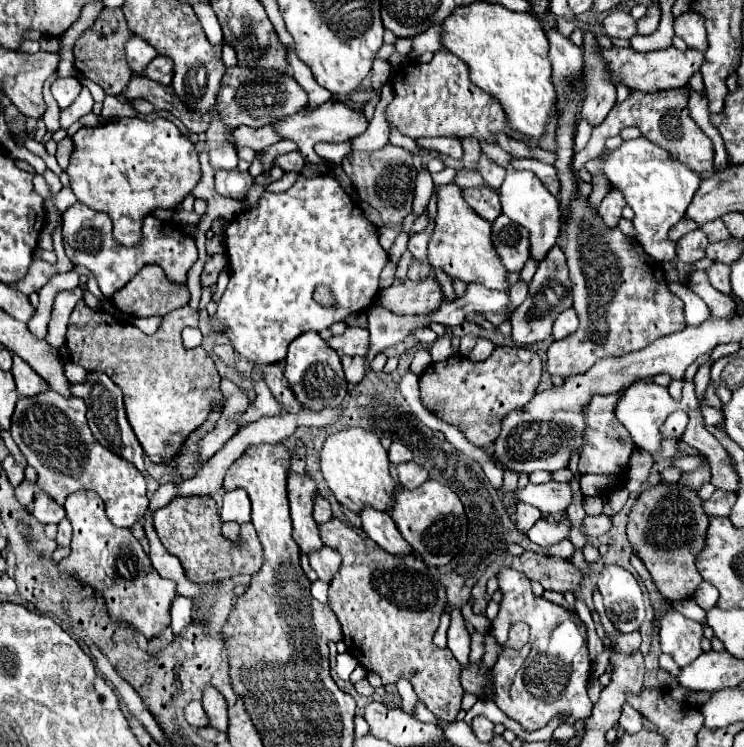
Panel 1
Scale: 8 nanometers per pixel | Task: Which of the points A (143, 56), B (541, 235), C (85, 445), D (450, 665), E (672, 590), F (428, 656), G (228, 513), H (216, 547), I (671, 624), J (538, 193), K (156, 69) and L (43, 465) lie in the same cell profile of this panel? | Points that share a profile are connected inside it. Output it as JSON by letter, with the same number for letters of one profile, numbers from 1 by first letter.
{"A":1,"B":2,"C":3,"D":4,"E":5,"F":4,"G":6,"H":7,"I":8,"J":2,"K":9,"L":3}

